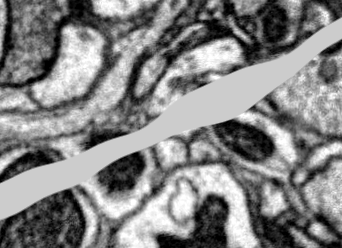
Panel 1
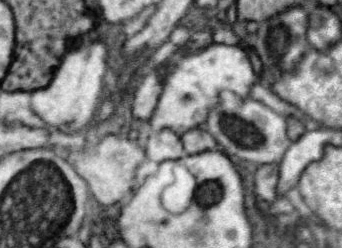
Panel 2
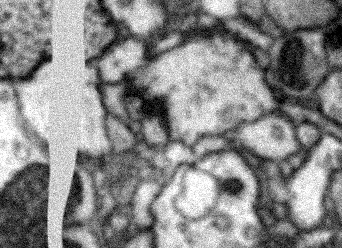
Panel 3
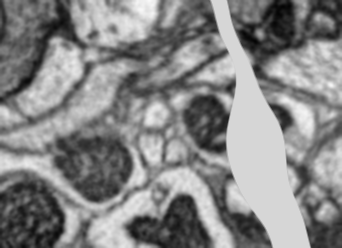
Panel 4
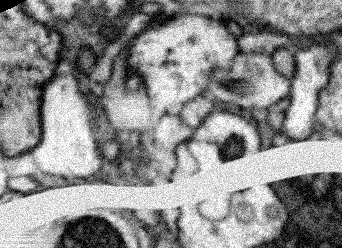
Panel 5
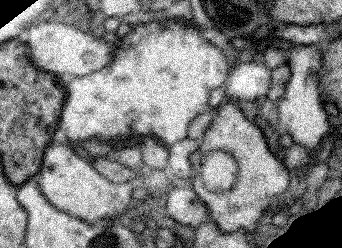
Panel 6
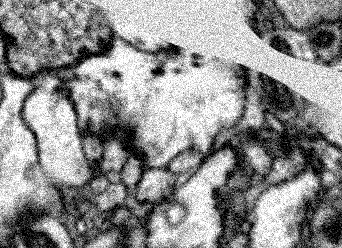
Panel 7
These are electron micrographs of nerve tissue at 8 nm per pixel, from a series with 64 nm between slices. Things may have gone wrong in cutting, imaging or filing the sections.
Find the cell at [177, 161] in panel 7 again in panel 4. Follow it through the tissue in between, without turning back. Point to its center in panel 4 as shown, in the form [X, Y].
[174, 153]

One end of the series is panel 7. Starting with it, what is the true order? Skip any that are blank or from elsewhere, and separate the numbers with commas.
7, 6, 3, 5, 2, 1, 4

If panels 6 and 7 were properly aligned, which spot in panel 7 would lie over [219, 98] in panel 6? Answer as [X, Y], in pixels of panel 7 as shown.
[219, 143]

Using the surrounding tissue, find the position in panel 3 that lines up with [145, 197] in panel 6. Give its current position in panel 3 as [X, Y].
[124, 170]

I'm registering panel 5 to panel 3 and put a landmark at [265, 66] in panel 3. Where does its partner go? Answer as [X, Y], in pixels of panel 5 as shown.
[220, 20]

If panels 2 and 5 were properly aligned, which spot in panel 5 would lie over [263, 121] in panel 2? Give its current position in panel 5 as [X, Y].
[252, 66]

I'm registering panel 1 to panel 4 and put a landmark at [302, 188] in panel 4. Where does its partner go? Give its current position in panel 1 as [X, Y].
[293, 208]

